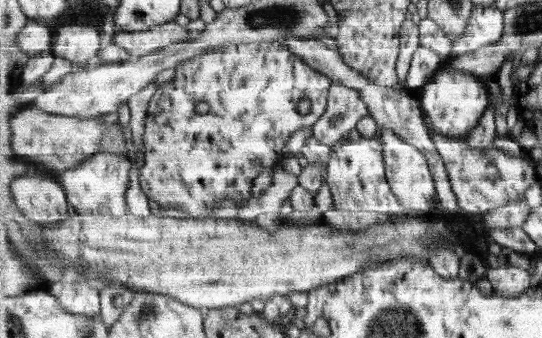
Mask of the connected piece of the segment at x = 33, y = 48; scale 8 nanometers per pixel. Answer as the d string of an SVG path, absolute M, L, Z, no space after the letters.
M29 18L27 26L24 26L17 34L20 50L28 55L28 58L36 58L39 54L52 52L55 34L52 28L47 28L43 22Z

